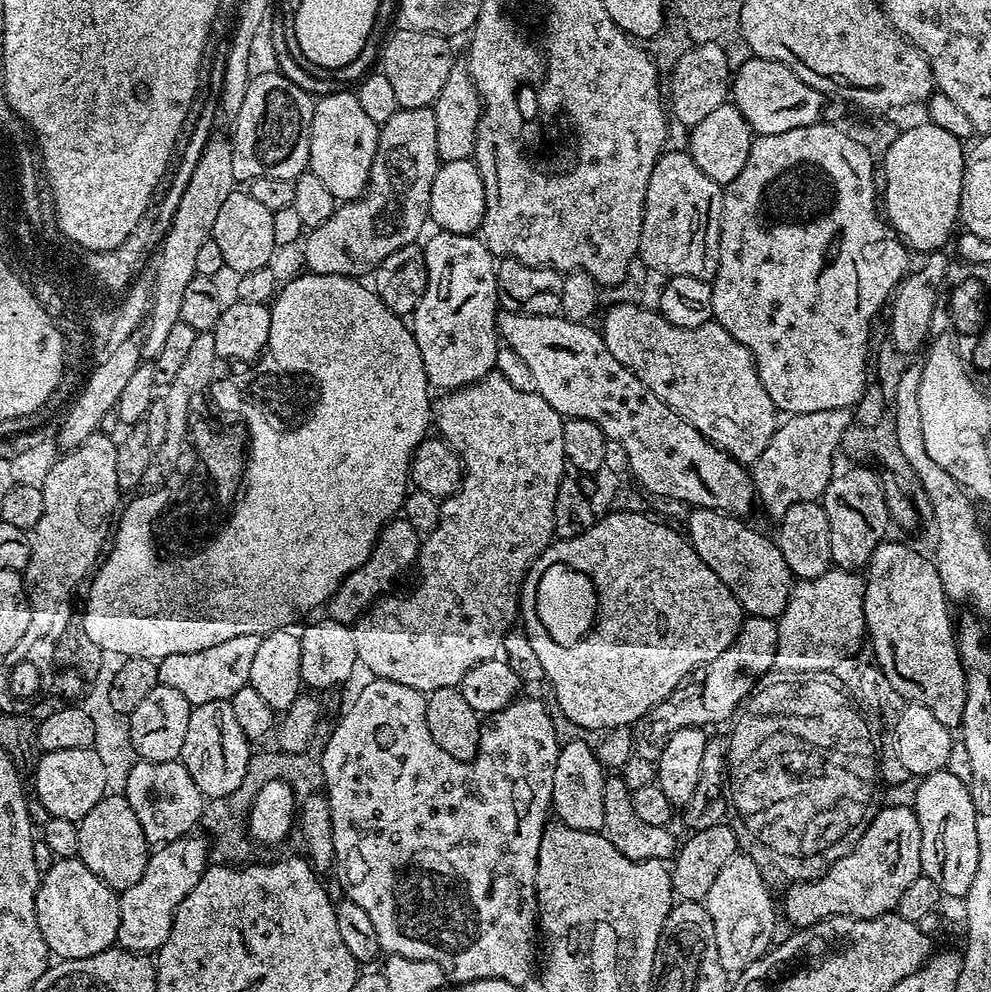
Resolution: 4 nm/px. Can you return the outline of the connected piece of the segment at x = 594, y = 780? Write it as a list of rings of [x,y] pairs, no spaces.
[[[584,740],[561,743],[558,762],[554,766],[554,790],[551,811],[559,823],[574,830],[600,832],[606,818],[606,806],[602,804],[606,769],[596,757],[596,749]]]

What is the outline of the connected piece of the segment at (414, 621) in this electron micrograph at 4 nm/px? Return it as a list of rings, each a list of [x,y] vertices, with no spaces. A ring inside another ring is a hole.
[[[493,370],[484,379],[476,384],[467,384],[465,388],[456,388],[453,392],[441,395],[434,404],[434,428],[438,431],[439,439],[445,440],[456,451],[460,463],[464,466],[464,481],[460,484],[453,496],[443,497],[439,505],[440,520],[432,532],[423,537],[420,545],[420,555],[414,561],[414,568],[420,571],[420,581],[412,588],[409,596],[396,596],[388,594],[375,601],[367,610],[360,613],[355,624],[351,625],[354,634],[354,650],[357,661],[364,664],[372,671],[371,675],[378,680],[390,682],[402,682],[402,686],[410,686],[414,690],[425,694],[441,690],[442,687],[458,686],[466,674],[478,662],[497,659],[498,653],[504,646],[504,635],[513,631],[515,622],[518,620],[518,605],[522,585],[525,583],[524,575],[529,575],[532,564],[539,556],[548,549],[554,539],[556,523],[554,522],[554,498],[558,498],[558,486],[566,478],[566,461],[562,450],[562,426],[565,417],[546,402],[546,398],[539,396],[537,392],[526,390],[514,390],[506,378],[502,378],[499,372]]]

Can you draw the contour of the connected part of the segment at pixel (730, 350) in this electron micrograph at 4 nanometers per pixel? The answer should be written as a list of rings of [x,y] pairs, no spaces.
[[[613,303],[609,308],[609,312],[604,316],[604,325],[599,325],[598,328],[606,342],[606,350],[610,350],[610,354],[614,354],[614,358],[618,358],[622,366],[632,371],[654,395],[662,398],[666,406],[675,410],[710,443],[724,449],[741,464],[754,465],[777,430],[778,409],[774,402],[770,402],[770,394],[766,394],[762,378],[758,378],[752,355],[721,324],[715,322],[683,328],[671,324],[659,311],[652,309],[651,312],[644,304]]]

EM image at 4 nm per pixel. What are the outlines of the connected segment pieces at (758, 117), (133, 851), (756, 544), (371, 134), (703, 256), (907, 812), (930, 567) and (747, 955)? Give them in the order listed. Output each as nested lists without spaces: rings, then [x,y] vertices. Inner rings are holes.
[[[751,58],[734,72],[730,80],[730,100],[756,136],[782,134],[786,130],[798,130],[798,126],[815,124],[821,119],[820,111],[826,103],[821,92],[806,86],[794,70],[782,66],[782,62],[759,58]]]
[[[105,794],[77,823],[78,850],[76,856],[106,886],[117,893],[125,892],[138,878],[142,878],[142,870],[146,870],[146,862],[150,855],[150,845],[146,834],[142,834],[142,826],[134,810],[130,810],[130,802],[122,794]]]
[[[693,507],[689,512],[692,513],[688,516],[686,539],[698,558],[702,558],[702,562],[726,582],[748,616],[779,618],[786,610],[794,577],[775,539],[768,537],[767,540],[758,529],[744,524],[748,522],[718,508]]]
[[[355,91],[332,92],[315,101],[314,118],[310,122],[310,158],[308,168],[334,194],[338,202],[355,200],[368,185],[370,166],[378,150],[380,125],[362,110]]]
[[[664,151],[654,166],[654,174],[650,174],[650,186],[646,186],[639,263],[644,263],[649,268],[649,273],[661,272],[661,277],[664,278],[689,276],[711,282],[716,277],[720,261],[723,205],[724,188],[718,182],[714,182],[714,178],[698,170],[698,162],[694,162],[689,152]]]
[[[900,804],[893,808],[881,807],[877,815],[869,819],[869,828],[852,852],[839,858],[820,877],[787,885],[784,916],[793,924],[793,929],[799,930],[831,916],[872,920],[887,912],[894,912],[898,898],[902,898],[910,882],[922,875],[921,850],[922,830],[915,811]]]
[[[886,538],[874,550],[874,554],[868,560],[866,565],[866,583],[864,585],[864,626],[866,629],[867,639],[872,640],[872,652],[876,664],[879,665],[885,677],[889,680],[890,685],[898,692],[905,701],[921,704],[926,706],[926,710],[934,713],[934,718],[938,718],[938,722],[942,722],[942,726],[953,730],[959,729],[964,722],[964,707],[966,706],[966,674],[964,667],[960,661],[960,651],[956,645],[956,629],[954,627],[954,616],[948,613],[950,609],[950,601],[948,595],[942,590],[942,578],[938,578],[938,570],[935,563],[931,559],[928,560],[920,552],[915,552],[908,544],[899,544],[893,538]]]
[[[738,852],[714,878],[704,905],[714,922],[715,945],[724,972],[739,974],[771,949],[776,916],[769,891],[759,867],[743,852]]]

